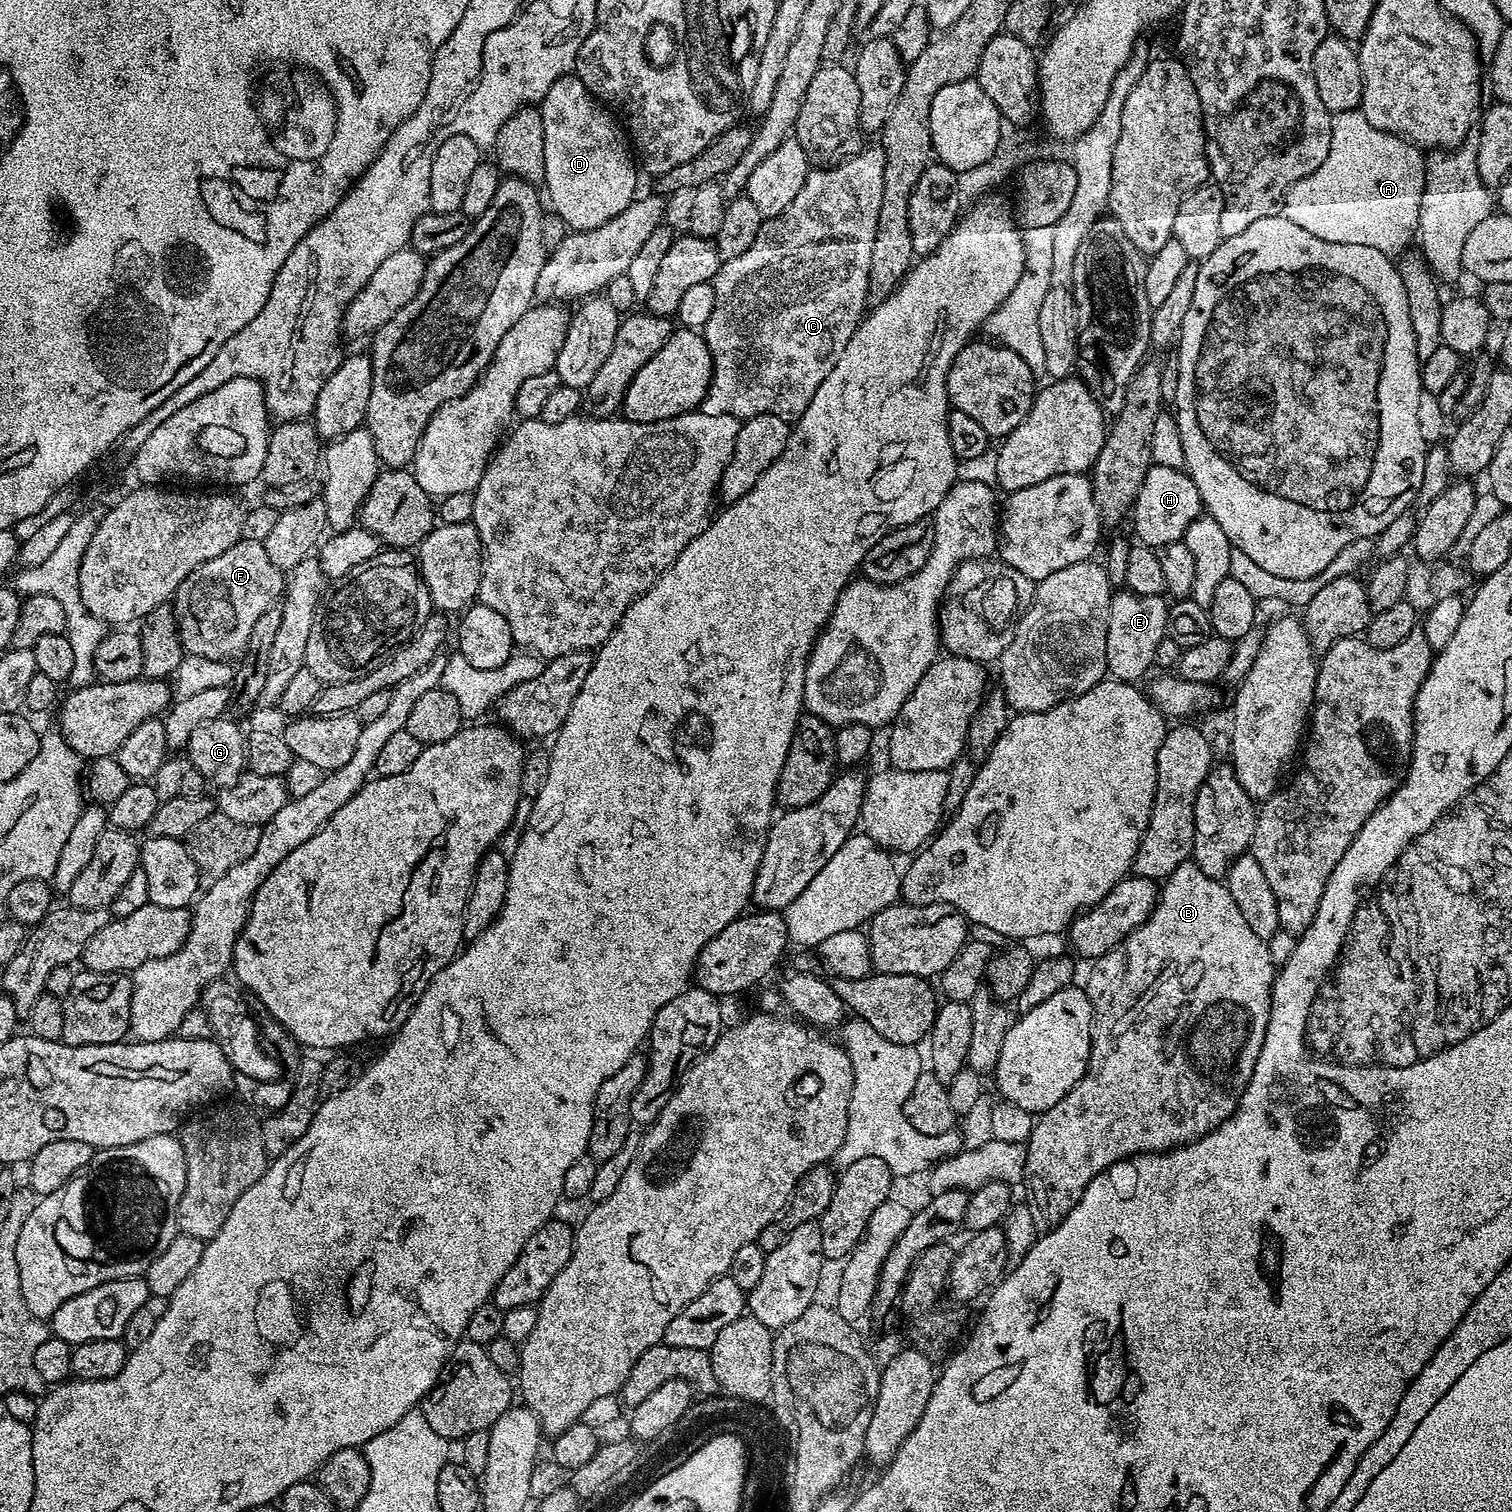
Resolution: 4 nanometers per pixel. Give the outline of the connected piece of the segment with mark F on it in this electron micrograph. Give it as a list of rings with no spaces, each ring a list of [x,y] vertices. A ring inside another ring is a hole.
[[[237,539],[218,558],[210,558],[178,586],[174,597],[177,630],[185,653],[200,658],[235,661],[248,646],[250,629],[271,604],[283,597],[285,573],[270,562],[259,540]]]

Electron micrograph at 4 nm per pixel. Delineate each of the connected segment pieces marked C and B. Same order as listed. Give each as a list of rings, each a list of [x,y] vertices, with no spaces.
[[[879,146],[861,147],[857,156],[843,160],[841,164],[834,164],[830,168],[817,167],[809,171],[806,182],[802,182],[802,190],[798,190],[794,202],[786,206],[786,210],[777,216],[767,217],[761,223],[758,230],[758,238],[754,238],[750,250],[738,254],[738,258],[730,258],[723,261],[718,274],[711,280],[714,290],[714,311],[706,326],[702,329],[702,335],[706,346],[712,355],[712,381],[708,387],[706,398],[700,404],[699,411],[706,414],[730,414],[743,422],[758,414],[778,414],[778,418],[789,422],[800,419],[806,406],[810,406],[810,398],[826,382],[826,374],[834,370],[838,358],[846,350],[846,342],[854,334],[854,330],[860,325],[860,321],[866,315],[868,299],[868,283],[870,282],[870,258],[874,255],[874,238],[878,230],[878,210],[882,206],[882,190],[884,189],[884,150]]]
[[[1194,862],[1178,866],[1174,874],[1163,881],[1158,892],[1156,909],[1114,950],[1097,956],[1088,972],[1088,981],[1082,984],[1085,994],[1090,998],[1092,1007],[1092,1053],[1088,1059],[1088,1068],[1084,1076],[1058,1102],[1058,1106],[1050,1106],[1050,1110],[1039,1113],[1032,1125],[1032,1133],[1026,1142],[1027,1154],[1022,1188],[1028,1191],[1026,1206],[1030,1210],[1030,1218],[1034,1218],[1037,1229],[1047,1230],[1058,1226],[1072,1207],[1079,1202],[1086,1186],[1099,1172],[1112,1164],[1124,1160],[1128,1156],[1137,1156],[1140,1152],[1166,1152],[1170,1148],[1181,1148],[1191,1140],[1202,1138],[1207,1132],[1213,1132],[1221,1121],[1235,1111],[1237,1100],[1244,1085],[1252,1076],[1254,1066],[1258,1062],[1258,1054],[1264,1045],[1268,1019],[1272,1009],[1272,983],[1278,975],[1277,965],[1272,965],[1272,952],[1269,941],[1258,938],[1249,923],[1242,918],[1238,905],[1231,897],[1230,890],[1224,882],[1215,876],[1202,874],[1200,867]]]

